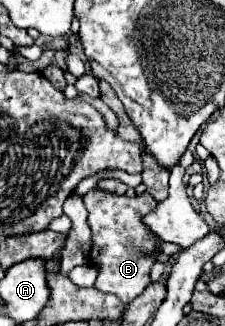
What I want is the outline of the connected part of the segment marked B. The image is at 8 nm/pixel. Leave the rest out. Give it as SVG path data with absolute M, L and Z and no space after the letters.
M92 189L84 195L84 205L88 209L88 225L92 231L90 261L98 269L96 287L106 293L114 293L124 303L130 303L144 287L150 283L150 269L162 255L158 237L144 225L144 215L156 209L158 201L150 193L136 197L116 195L110 191Z

